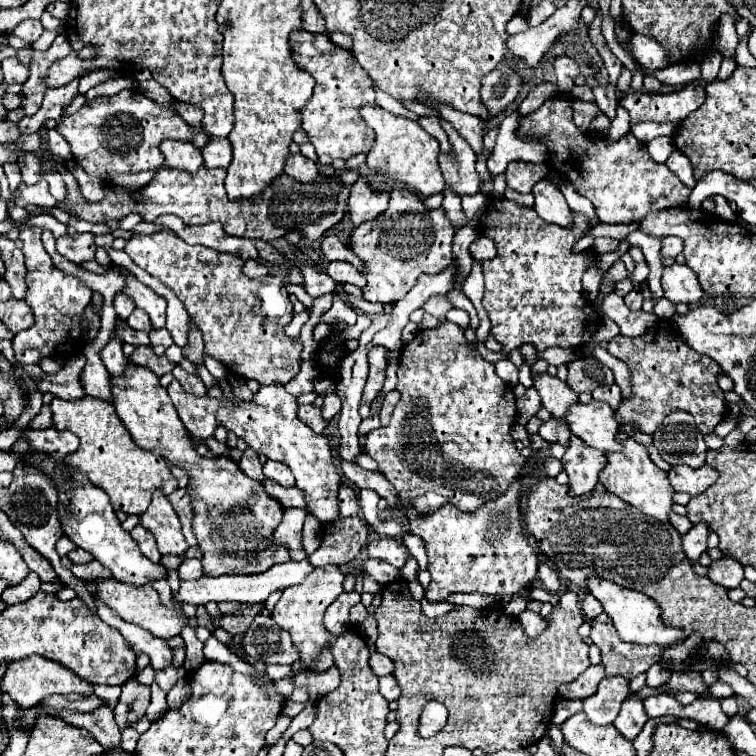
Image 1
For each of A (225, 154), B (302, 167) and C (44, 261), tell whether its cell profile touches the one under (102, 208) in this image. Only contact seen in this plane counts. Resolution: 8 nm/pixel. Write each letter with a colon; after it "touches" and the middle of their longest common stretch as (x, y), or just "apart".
A: touches (214, 167)
B: touches (300, 180)
C: apart

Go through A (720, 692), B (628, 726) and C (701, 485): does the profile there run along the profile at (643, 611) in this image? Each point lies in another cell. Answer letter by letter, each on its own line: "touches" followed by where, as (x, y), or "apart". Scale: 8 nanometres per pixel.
A: apart
B: apart
C: apart

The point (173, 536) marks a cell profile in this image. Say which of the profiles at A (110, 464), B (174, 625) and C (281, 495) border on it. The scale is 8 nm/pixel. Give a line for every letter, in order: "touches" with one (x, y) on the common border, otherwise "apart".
A: touches (151, 499)
B: apart
C: apart

